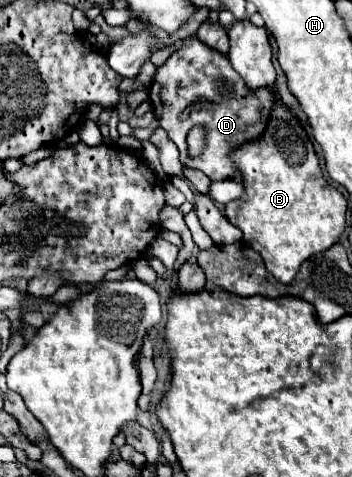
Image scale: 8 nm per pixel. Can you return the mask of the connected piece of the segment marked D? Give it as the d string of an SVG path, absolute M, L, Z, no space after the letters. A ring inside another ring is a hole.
M192 35L184 39L182 47L176 49L164 61L164 65L156 67L156 75L150 87L150 103L160 127L166 129L168 137L176 143L182 165L206 173L210 181L224 181L234 175L234 163L230 159L230 153L240 147L240 143L252 141L256 139L256 135L260 135L260 131L264 131L274 99L272 89L268 87L248 91L244 79L240 79L240 75L232 71L228 57L200 43L200 39ZM200 99L206 99L208 105L202 109L192 109L192 105ZM182 111L190 111L186 121L178 119ZM194 125L200 125L206 131L206 143L200 157L188 155L186 137Z

